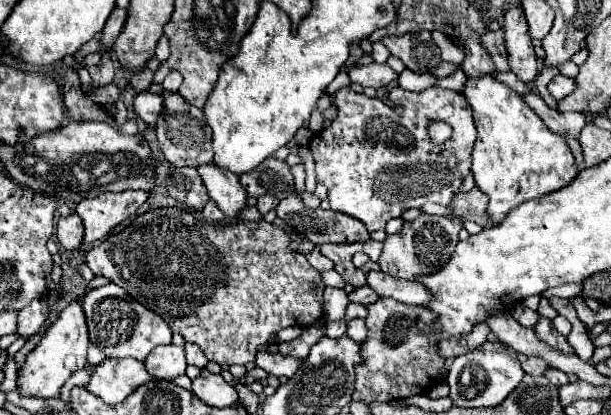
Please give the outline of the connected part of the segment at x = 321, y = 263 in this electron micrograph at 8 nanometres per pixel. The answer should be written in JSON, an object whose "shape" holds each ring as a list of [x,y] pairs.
{"shape":[[[315,247],[311,253],[307,253],[307,261],[309,261],[317,271],[329,271],[329,269],[333,269],[333,261],[329,261],[329,257],[325,257],[317,247]]]}

